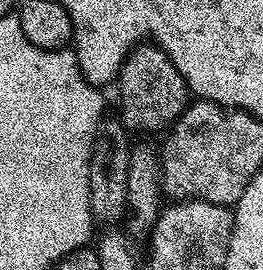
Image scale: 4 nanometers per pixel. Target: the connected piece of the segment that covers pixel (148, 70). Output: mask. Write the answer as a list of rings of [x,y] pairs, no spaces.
[[[140,45],[127,54],[117,76],[118,87],[119,107],[123,110],[121,122],[131,133],[170,128],[189,102],[187,82],[177,73],[177,65],[154,45]]]

